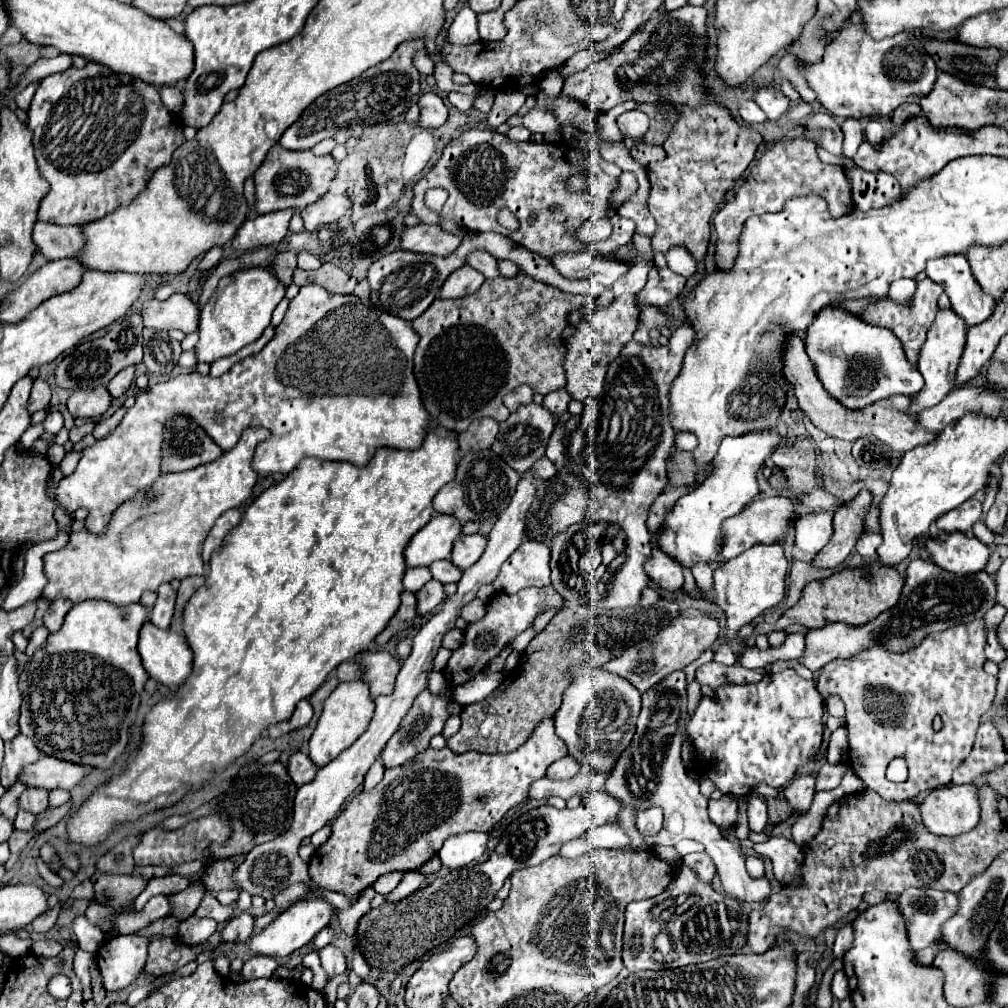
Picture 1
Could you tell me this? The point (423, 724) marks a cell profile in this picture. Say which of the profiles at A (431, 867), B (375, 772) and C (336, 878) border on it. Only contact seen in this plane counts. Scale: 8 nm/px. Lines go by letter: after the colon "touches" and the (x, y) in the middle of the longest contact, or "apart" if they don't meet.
A: apart
B: touches (382, 763)
C: touches (407, 762)

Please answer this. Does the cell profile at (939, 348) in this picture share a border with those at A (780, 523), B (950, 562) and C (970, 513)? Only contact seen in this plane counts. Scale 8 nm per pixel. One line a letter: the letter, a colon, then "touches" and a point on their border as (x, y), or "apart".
A: apart
B: apart
C: apart

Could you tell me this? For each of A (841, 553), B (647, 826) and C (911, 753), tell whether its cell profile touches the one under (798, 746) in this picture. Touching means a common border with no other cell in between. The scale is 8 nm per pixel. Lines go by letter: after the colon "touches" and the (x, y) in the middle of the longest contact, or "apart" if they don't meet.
A: apart
B: apart
C: touches (818, 691)

